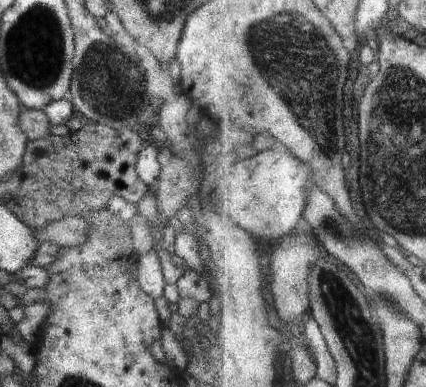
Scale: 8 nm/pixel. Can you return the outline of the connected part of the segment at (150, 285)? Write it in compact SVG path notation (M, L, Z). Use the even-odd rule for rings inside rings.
M154 250L146 252L140 256L140 260L135 260L138 268L137 281L140 288L154 298L160 298L164 294L165 280L162 274L160 260Z

